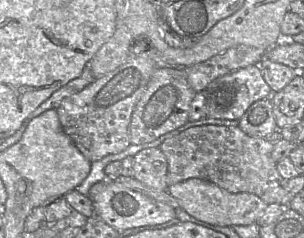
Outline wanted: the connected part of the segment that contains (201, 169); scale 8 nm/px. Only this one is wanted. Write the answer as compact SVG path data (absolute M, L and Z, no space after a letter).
M202 125L166 139L159 147L168 163L168 186L200 178L230 193L253 193L268 205L281 204L288 180L278 172L272 159L274 144L266 138L249 136L239 126Z

